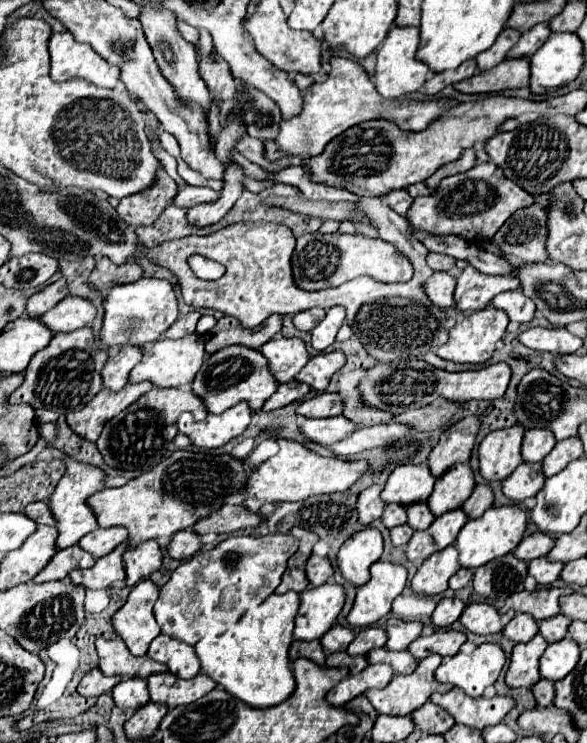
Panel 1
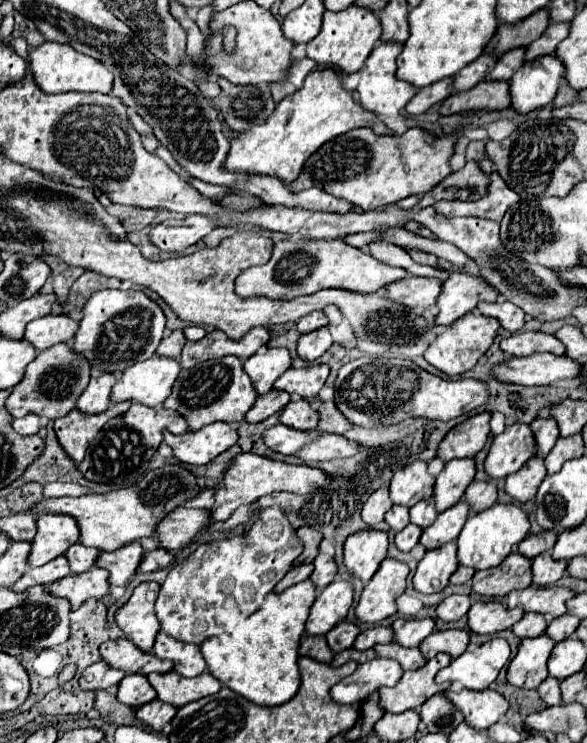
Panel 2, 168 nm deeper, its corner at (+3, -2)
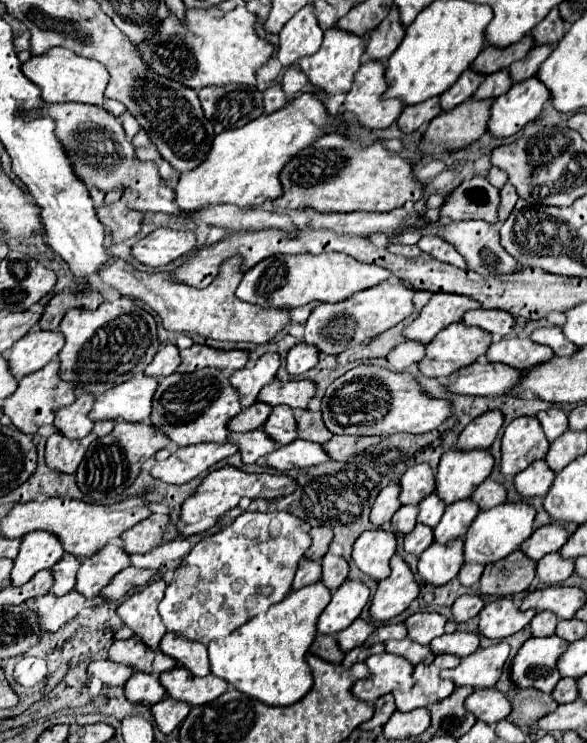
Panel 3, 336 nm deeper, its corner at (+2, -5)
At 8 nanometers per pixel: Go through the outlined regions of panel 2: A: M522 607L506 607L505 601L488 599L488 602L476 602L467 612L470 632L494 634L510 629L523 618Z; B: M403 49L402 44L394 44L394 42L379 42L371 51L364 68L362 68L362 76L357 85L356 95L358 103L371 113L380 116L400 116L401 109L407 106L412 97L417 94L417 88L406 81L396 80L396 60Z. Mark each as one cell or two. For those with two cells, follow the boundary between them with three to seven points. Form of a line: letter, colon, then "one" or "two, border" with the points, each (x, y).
A: one
B: one

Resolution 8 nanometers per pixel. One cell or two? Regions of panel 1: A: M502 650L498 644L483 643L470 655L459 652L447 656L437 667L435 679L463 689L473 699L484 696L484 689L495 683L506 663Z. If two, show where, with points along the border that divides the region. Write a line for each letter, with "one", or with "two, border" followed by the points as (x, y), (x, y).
A: one

